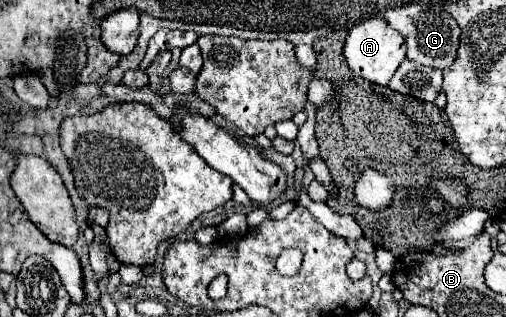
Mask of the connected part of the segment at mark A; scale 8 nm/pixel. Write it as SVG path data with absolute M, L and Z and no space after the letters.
M370 18L350 30L346 44L344 44L344 58L346 58L348 68L356 76L360 76L372 84L388 86L396 68L406 58L406 44L404 44L404 38L398 32L394 32L384 18Z

